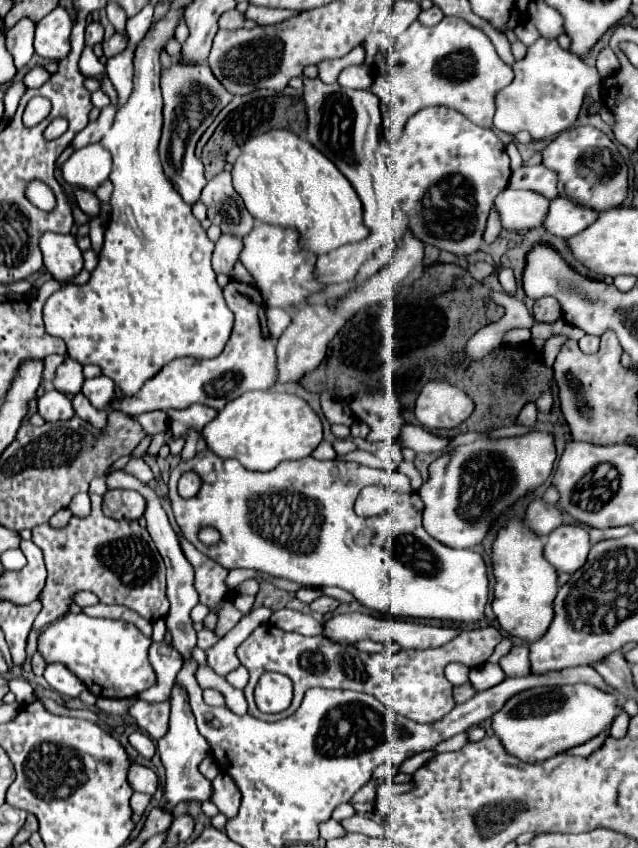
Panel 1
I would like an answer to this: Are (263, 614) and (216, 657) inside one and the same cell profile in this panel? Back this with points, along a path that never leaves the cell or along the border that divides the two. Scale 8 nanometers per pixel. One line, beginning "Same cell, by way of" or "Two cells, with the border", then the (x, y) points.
Same cell, by way of (236, 636)

